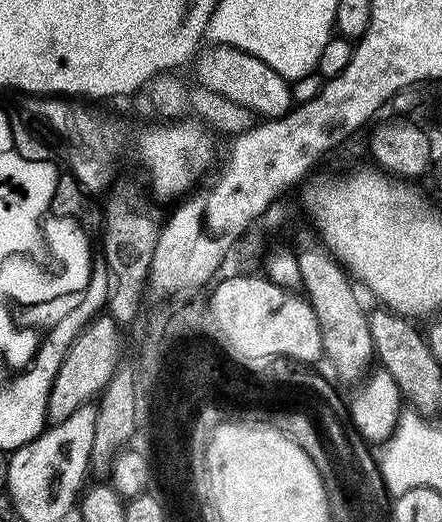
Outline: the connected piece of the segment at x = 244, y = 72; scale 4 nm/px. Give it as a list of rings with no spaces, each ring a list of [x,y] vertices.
[[[220,45],[207,47],[195,59],[195,64],[197,63],[197,77],[195,79],[198,84],[245,106],[262,120],[277,119],[289,114],[295,103],[295,98],[293,99],[292,93],[289,92],[290,80],[275,73],[275,69],[271,69],[271,65],[259,61],[259,57],[255,57],[243,49]]]

